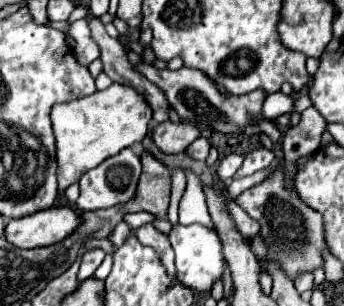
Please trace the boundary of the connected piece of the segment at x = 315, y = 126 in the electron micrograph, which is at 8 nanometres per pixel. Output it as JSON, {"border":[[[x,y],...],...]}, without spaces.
{"border":[[[308,107],[302,113],[300,125],[290,127],[284,137],[282,137],[282,151],[284,151],[284,159],[286,159],[286,169],[288,169],[288,177],[292,177],[296,173],[296,167],[292,165],[300,155],[312,153],[314,149],[320,147],[320,135],[326,129],[326,121],[324,117],[320,117],[318,109]]]}

